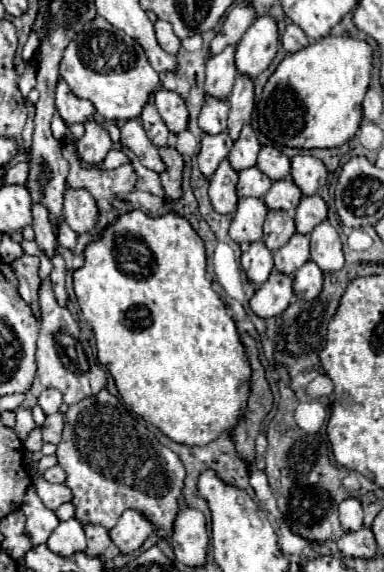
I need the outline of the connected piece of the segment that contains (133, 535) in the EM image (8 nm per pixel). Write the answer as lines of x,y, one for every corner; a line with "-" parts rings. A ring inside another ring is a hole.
127,509
121,515
119,523
109,531
109,535
121,553
135,553
153,531
155,525
143,513
135,509

